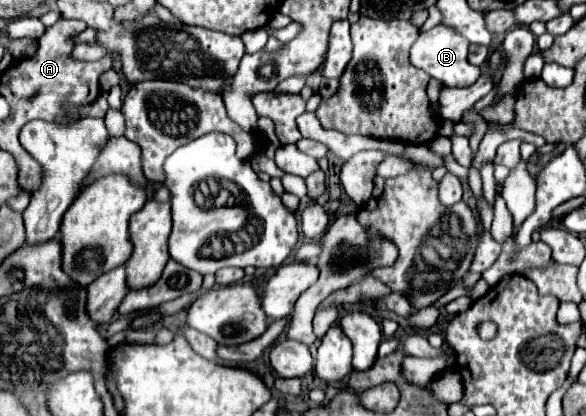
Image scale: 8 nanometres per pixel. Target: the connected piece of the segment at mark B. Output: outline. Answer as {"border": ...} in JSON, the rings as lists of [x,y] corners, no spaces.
{"border":[[[435,25],[431,31],[421,33],[415,45],[411,47],[411,63],[427,71],[431,77],[439,79],[445,87],[471,87],[479,79],[481,69],[467,61],[467,47],[469,41],[457,31],[445,25]]]}

